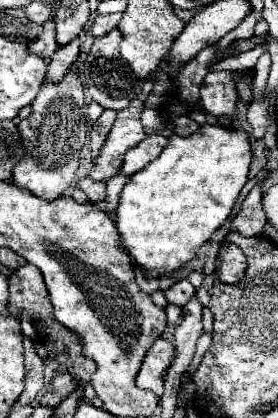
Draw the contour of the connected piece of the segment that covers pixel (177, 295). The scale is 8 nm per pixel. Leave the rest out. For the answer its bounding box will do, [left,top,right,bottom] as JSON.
[165,279,195,307]

